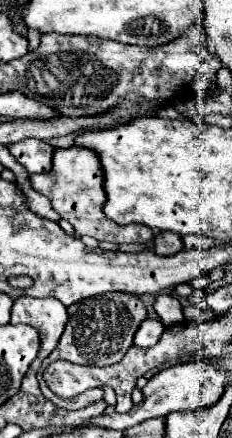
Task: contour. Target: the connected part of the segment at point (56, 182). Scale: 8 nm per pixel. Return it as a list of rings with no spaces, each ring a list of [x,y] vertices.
[[[69,147],[69,149],[57,149],[53,153],[53,169],[43,175],[31,175],[29,177],[31,187],[45,195],[53,209],[61,215],[61,219],[67,219],[75,227],[75,235],[91,235],[97,241],[113,241],[113,243],[147,243],[153,239],[153,231],[145,225],[117,225],[103,215],[103,183],[101,183],[101,165],[93,151],[83,147]]]

